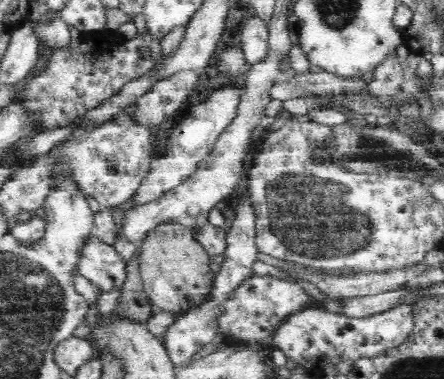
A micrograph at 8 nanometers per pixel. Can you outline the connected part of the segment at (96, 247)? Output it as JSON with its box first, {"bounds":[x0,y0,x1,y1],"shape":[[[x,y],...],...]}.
{"bounds":[79,235,127,297],"shape":[[[91,235],[81,249],[79,272],[104,295],[115,297],[113,289],[122,289],[127,280],[127,261],[114,246]]]}

